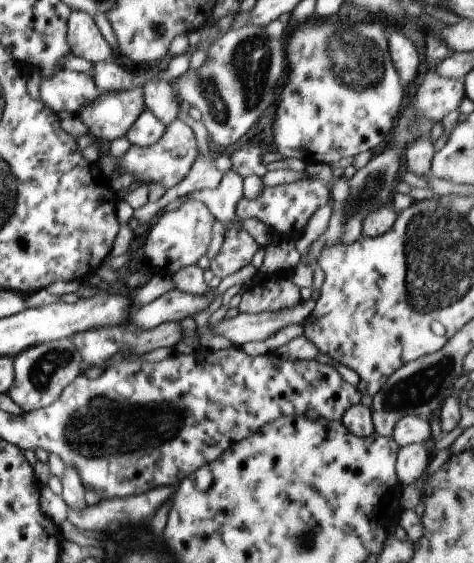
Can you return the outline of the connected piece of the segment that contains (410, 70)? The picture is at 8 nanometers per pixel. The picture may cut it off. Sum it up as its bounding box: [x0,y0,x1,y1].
[388,33,420,85]

